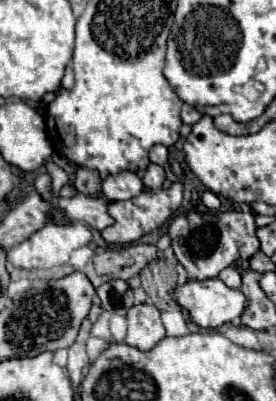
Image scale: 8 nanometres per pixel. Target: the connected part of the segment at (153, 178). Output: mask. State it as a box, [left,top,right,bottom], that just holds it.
[143,164,165,188]

